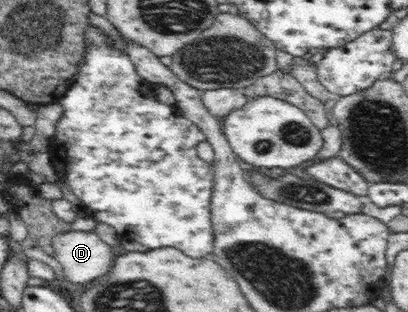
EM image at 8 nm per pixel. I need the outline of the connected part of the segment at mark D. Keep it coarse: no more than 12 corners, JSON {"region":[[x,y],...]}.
{"region":[[94,231],[54,236],[52,256],[74,284],[100,279],[113,248]]}

